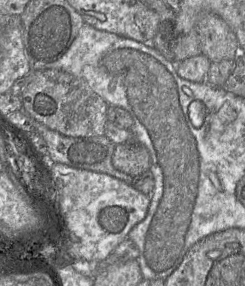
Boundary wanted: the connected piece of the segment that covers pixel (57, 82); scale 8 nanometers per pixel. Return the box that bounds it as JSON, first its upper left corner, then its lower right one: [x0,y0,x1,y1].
[20,69,108,137]

